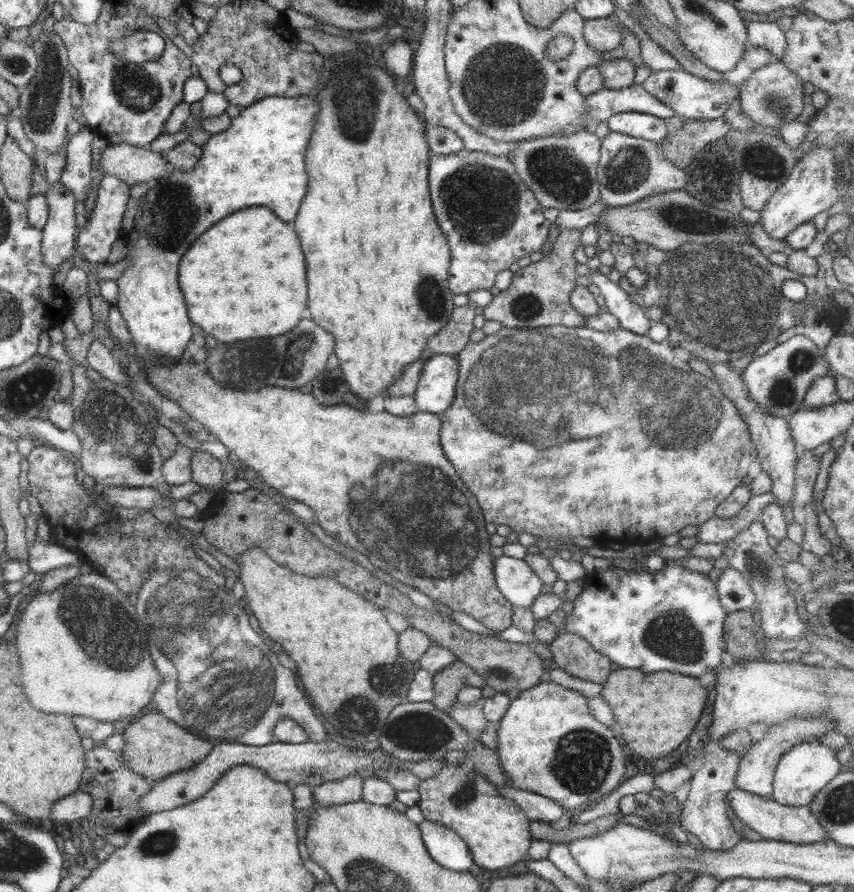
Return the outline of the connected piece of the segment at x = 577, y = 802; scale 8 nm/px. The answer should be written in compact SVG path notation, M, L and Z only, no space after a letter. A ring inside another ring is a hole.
M552 681L539 682L531 688L521 691L520 695L509 703L505 714L501 717L501 720L499 720L499 729L496 731L497 747L495 748L495 753L498 756L500 768L509 776L508 783L512 787L518 790L539 794L539 796L545 798L550 798L550 800L553 800L559 807L575 814L592 807L620 786L622 783L621 774L623 774L623 754L621 754L621 746L619 746L617 738L613 736L613 732L609 732L603 724L599 724L593 716L589 716L587 703L588 698L585 698L585 696L581 695L579 692L567 689Z

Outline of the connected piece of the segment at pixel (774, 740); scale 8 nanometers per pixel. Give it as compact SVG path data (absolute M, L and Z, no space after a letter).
M825 715L809 717L809 719L789 719L779 725L770 725L767 733L759 741L753 743L740 757L734 787L753 795L769 798L772 792L774 770L781 755L785 754L785 751L788 751L795 744L815 741L817 736L821 736L831 728L833 728L833 723Z

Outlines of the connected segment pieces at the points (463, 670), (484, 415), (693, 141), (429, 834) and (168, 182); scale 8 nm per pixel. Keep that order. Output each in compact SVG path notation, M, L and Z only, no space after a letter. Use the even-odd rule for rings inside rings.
M455 660L447 668L435 672L432 681L435 694L430 703L444 713L456 702L457 692L463 686L475 686L481 689L487 684L487 680L460 660Z
M545 326L536 328L504 328L502 327L498 332L485 336L480 342L467 342L467 345L463 347L457 354L453 355L458 363L458 378L455 382L455 394L451 400L451 404L447 406L443 412L440 413L440 425L441 429L439 432L440 446L442 447L443 454L448 460L449 464L455 468L456 474L459 474L462 484L465 484L465 488L477 498L477 504L482 510L483 520L486 523L494 525L505 524L509 526L511 531L515 531L517 534L522 532L528 532L532 535L541 538L541 544L552 546L555 552L559 552L560 555L566 555L572 552L574 549L571 537L574 536L587 536L587 538L611 538L611 540L625 540L625 544L628 542L633 543L633 540L647 540L647 537L664 537L668 534L675 534L687 526L687 524L700 525L709 518L715 516L715 508L720 502L723 502L727 498L728 494L740 484L741 479L746 476L747 468L749 464L756 461L756 451L750 440L750 434L748 426L745 421L739 416L736 411L734 404L725 398L722 392L719 390L718 385L713 383L709 378L701 376L697 372L693 372L686 364L687 360L691 357L690 353L685 349L679 347L671 347L667 342L655 343L652 342L646 335L635 335L631 332L625 331L624 329L616 329L615 331L595 331L584 326L567 327L567 326ZM615 390L615 420L617 420L617 428L611 428L607 426L607 396L611 396L611 392Z
M681 117L680 120L683 121L683 126L677 128L673 133L667 133L667 137L661 139L659 146L663 148L663 158L683 171L689 168L689 163L691 163L699 153L703 152L703 149L723 137L729 130L729 126L725 124L721 117L704 121L689 120Z
M425 820L417 826L427 855L439 866L453 872L475 870L465 842L454 830Z
M307 95L293 98L287 97L265 97L258 102L251 104L242 109L242 111L235 117L230 118L229 126L227 130L219 131L217 134L211 134L205 143L201 146L201 154L199 160L195 162L195 166L192 170L179 171L178 173L169 173L165 178L161 178L152 183L152 186L146 190L143 195L143 200L139 206L141 207L141 214L139 218L133 220L133 228L131 233L128 234L134 236L133 242L129 242L129 250L125 258L127 258L127 266L125 270L117 276L114 280L117 286L117 302L115 307L120 313L122 320L125 322L129 335L133 344L138 348L138 352L141 353L144 358L149 358L157 363L164 363L169 365L175 363L177 359L182 355L183 349L186 348L187 343L191 338L191 322L185 314L185 304L183 304L183 296L179 292L179 286L177 286L177 264L179 264L179 256L185 254L185 250L191 246L193 238L201 236L211 224L215 224L217 220L229 216L227 212L235 212L235 210L241 210L241 208L247 208L247 206L267 206L277 218L281 218L283 222L293 222L295 220L295 214L297 214L297 208L299 208L299 202L307 190L307 176L305 176L305 164L303 164L303 158L305 150L307 148L307 138L311 136L311 126L315 122L315 112L319 110L320 104L318 104L315 98L307 97Z

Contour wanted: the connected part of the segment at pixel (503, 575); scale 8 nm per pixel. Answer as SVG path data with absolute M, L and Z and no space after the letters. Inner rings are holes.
M493 557L493 577L497 590L512 607L530 608L533 598L541 592L541 580L523 559Z

